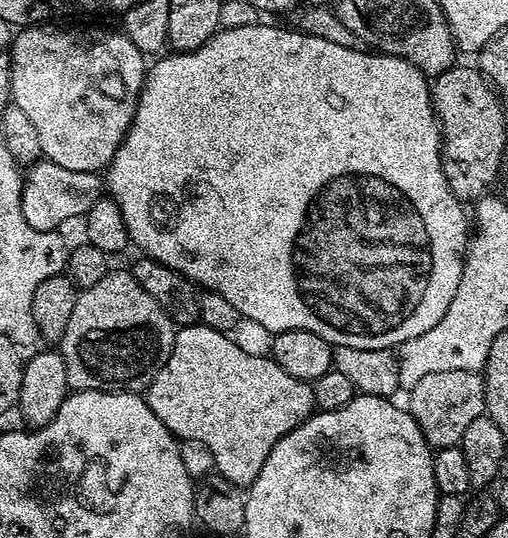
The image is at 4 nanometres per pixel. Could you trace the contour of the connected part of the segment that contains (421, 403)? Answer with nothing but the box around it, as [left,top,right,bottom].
[407,371,485,450]

